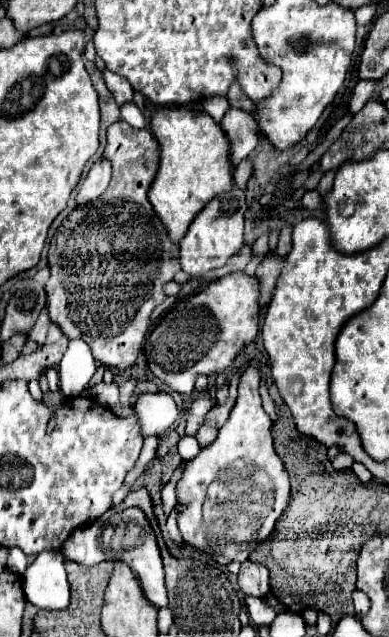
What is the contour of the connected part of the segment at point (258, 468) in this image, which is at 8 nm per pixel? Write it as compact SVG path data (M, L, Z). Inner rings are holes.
M247 366L239 380L239 398L217 440L185 464L183 478L177 482L183 542L207 554L219 554L221 564L233 562L235 556L237 562L245 562L257 544L271 534L291 496L289 474L275 452L271 436L273 420L263 410L259 384L259 370ZM205 530L211 530L211 540Z

